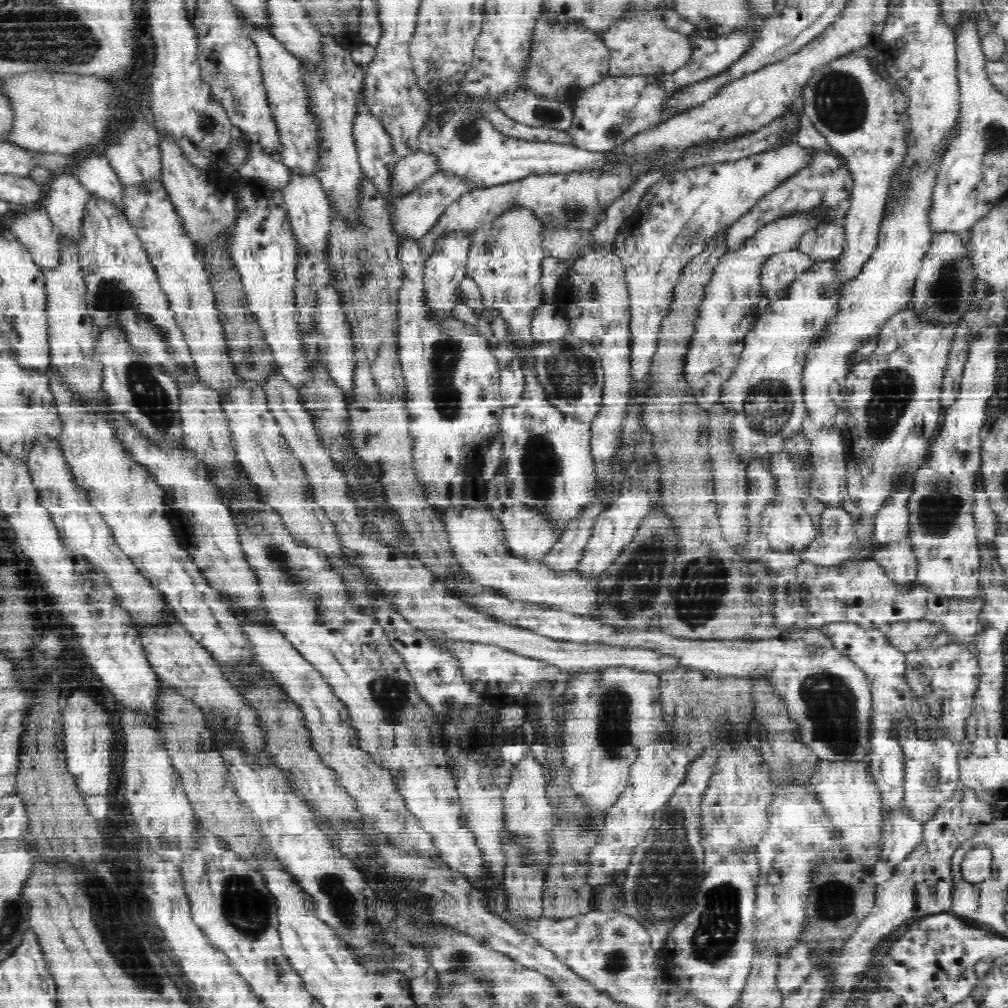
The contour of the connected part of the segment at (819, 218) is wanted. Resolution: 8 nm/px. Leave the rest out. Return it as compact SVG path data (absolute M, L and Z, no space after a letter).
M815 151L814 163L804 168L798 175L791 176L779 187L774 188L763 199L760 199L751 212L738 220L736 224L727 230L724 236L724 254L734 252L744 246L760 228L775 223L790 216L805 216L805 220L813 220L813 223L832 224L843 223L851 211L852 191L854 181L850 171L844 163L832 154Z

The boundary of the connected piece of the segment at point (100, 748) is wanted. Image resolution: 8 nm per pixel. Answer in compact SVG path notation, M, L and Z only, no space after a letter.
M82 690L74 692L63 714L63 733L65 744L65 759L67 769L72 773L76 788L82 797L90 798L104 796L108 792L108 780L110 780L110 744L112 744L112 728L108 714L96 706Z

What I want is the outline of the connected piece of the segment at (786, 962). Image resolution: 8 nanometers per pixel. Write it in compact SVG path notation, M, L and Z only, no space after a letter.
M800 942L799 946L782 960L776 972L776 989L782 998L798 990L814 971L815 966L808 945Z

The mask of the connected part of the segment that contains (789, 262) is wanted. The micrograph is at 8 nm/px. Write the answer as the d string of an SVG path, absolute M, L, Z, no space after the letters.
M796 248L772 255L763 264L761 281L763 283L763 294L776 300L782 298L789 286L798 280L806 271L814 267L816 261Z

